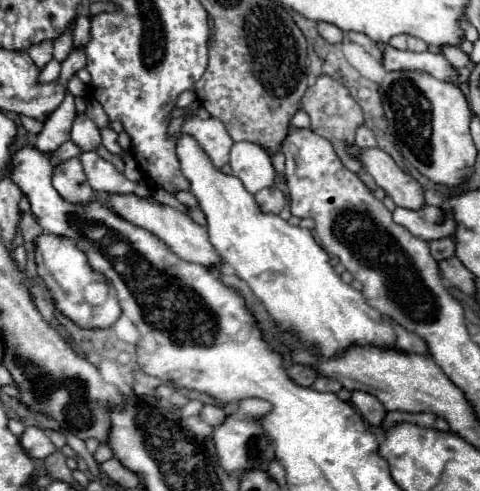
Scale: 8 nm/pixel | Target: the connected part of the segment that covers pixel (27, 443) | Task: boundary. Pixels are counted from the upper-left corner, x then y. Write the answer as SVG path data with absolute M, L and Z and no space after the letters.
M28 426L24 430L24 434L20 436L20 444L32 458L40 458L40 460L44 460L46 456L50 456L56 450L54 444L50 442L50 438L44 434L44 430L40 430L36 426Z

